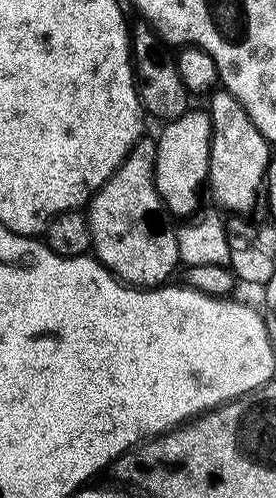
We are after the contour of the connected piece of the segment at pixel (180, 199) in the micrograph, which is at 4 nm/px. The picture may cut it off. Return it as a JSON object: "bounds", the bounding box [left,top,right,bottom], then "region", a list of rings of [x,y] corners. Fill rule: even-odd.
{"bounds":[154,109,214,217],"region":[[[188,109],[180,117],[169,120],[166,127],[159,135],[156,135],[158,148],[154,154],[154,184],[160,193],[160,197],[166,202],[166,210],[171,216],[186,215],[182,217],[194,217],[199,214],[198,206],[202,203],[202,190],[205,192],[210,178],[210,146],[214,136],[214,126],[210,120],[209,110],[194,111]]]}

